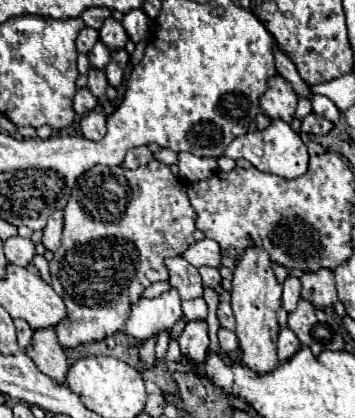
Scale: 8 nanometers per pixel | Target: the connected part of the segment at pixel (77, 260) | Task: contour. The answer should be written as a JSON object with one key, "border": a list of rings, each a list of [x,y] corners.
{"border":[[[150,161],[150,165],[138,167],[134,171],[120,165],[94,165],[92,169],[82,173],[64,207],[62,245],[50,261],[52,287],[64,299],[68,309],[68,319],[54,329],[58,343],[64,349],[72,349],[86,345],[92,339],[106,339],[122,331],[128,319],[130,303],[136,303],[150,283],[168,279],[164,259],[182,255],[186,247],[194,243],[194,221],[196,213],[188,201],[186,185],[172,175],[168,165],[160,161]]]}

